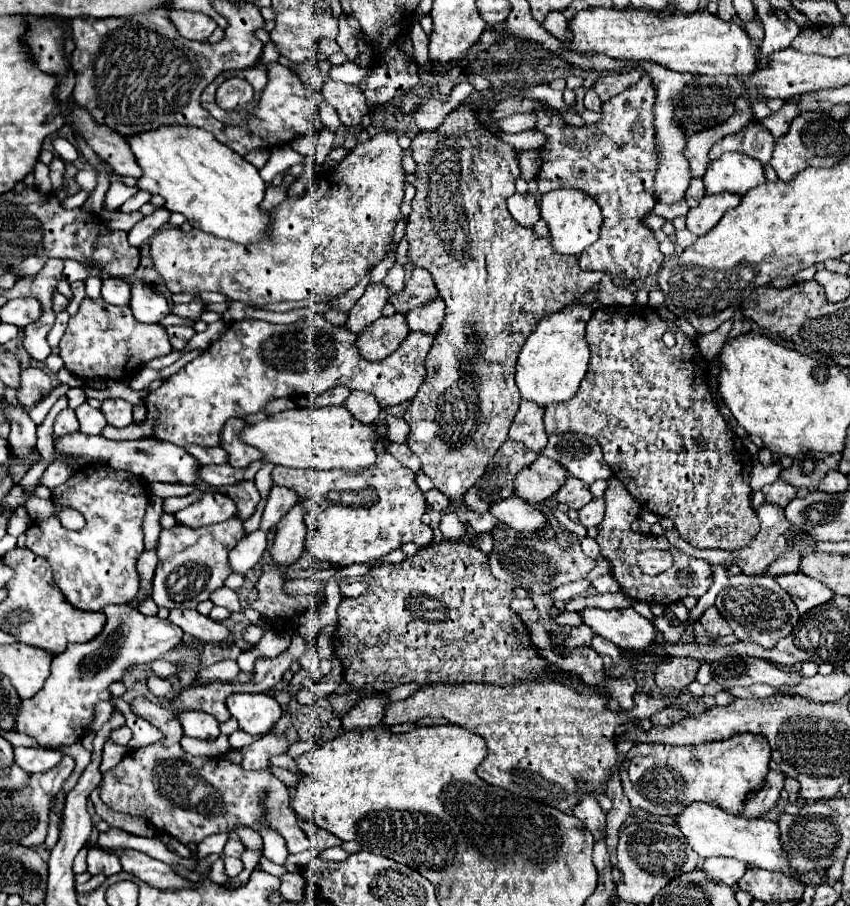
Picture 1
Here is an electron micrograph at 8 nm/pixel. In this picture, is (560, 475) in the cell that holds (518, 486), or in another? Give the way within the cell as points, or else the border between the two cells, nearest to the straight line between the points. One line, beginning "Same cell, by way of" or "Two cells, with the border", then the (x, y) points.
Same cell, by way of (543, 479)

